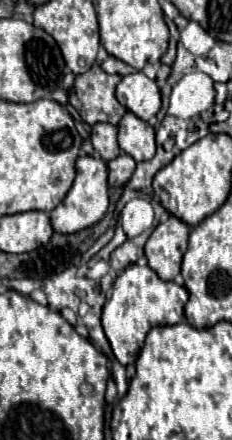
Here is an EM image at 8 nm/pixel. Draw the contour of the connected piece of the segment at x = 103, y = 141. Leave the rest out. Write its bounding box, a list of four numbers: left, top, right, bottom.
[91,122,119,160]

